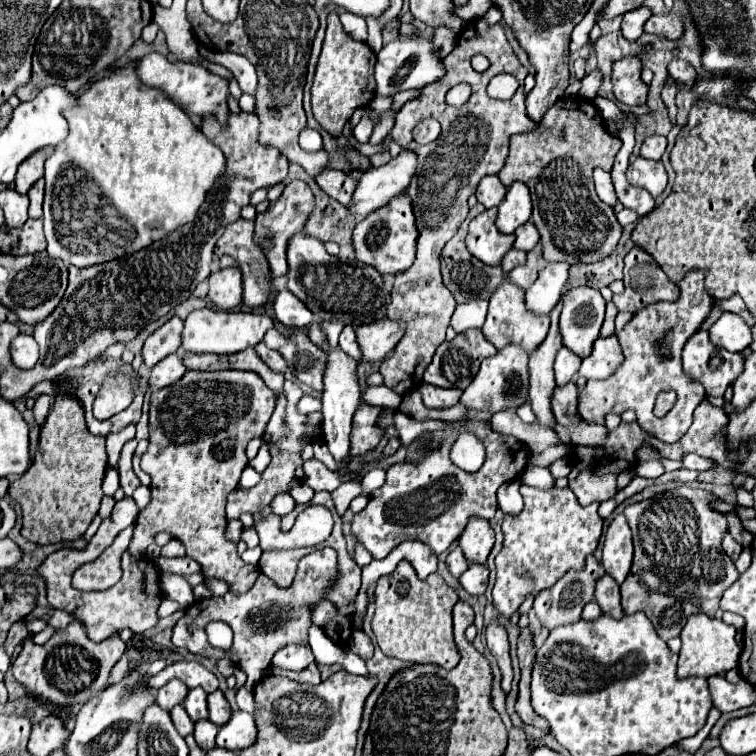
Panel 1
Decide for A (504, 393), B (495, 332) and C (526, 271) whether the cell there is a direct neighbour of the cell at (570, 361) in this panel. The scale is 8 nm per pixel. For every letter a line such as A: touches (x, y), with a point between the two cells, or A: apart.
A: apart
B: apart
C: apart

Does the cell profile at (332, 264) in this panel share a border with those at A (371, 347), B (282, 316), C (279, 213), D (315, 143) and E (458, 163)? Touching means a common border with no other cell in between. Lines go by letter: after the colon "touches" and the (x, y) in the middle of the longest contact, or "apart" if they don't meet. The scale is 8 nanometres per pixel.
A: touches (370, 321)
B: touches (302, 301)
C: touches (286, 247)
D: apart
E: touches (386, 305)

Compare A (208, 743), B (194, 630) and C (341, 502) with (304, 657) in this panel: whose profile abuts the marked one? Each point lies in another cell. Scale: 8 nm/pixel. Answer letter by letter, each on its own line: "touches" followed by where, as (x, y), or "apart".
A: apart
B: touches (284, 647)
C: apart

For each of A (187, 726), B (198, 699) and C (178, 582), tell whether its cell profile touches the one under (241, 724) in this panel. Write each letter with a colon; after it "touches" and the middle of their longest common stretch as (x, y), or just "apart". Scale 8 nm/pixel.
A: apart
B: apart
C: apart

